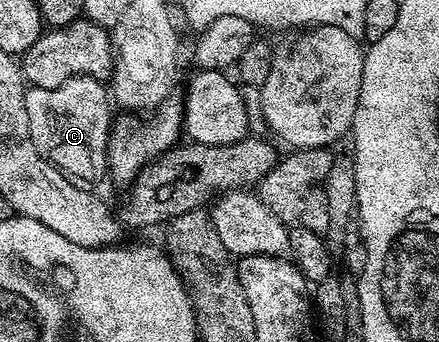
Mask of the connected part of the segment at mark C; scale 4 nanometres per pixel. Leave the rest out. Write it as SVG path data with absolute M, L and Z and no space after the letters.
M76 76L54 90L29 87L24 97L26 118L30 118L30 138L55 168L73 181L88 186L108 176L108 137L114 127L113 105L109 89L101 81Z

